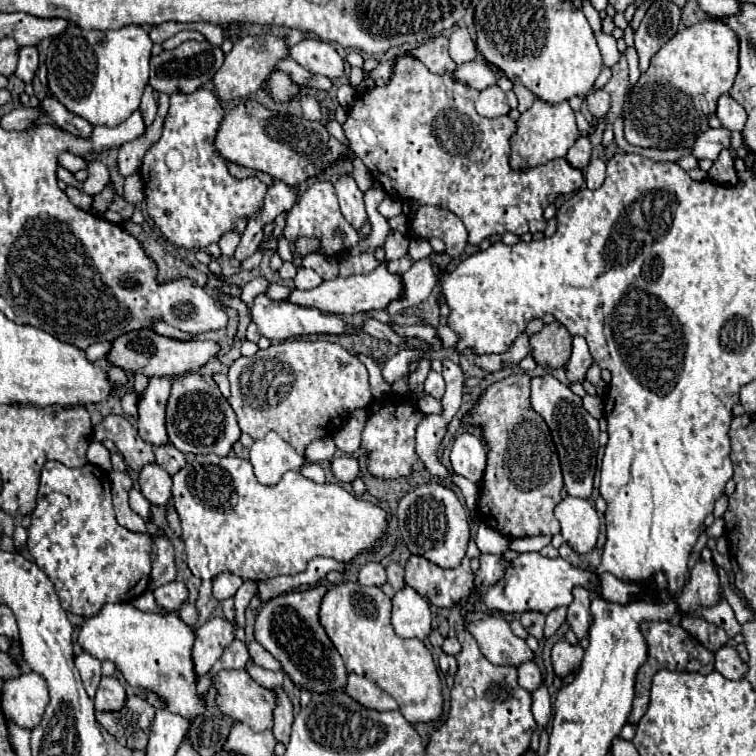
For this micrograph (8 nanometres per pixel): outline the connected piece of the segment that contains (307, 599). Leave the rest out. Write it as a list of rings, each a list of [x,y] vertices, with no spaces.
[[[315,585],[305,591],[289,591],[269,599],[261,605],[255,621],[255,639],[281,661],[283,671],[293,679],[293,683],[309,689],[313,693],[325,693],[329,689],[341,689],[347,681],[347,671],[341,655],[329,641],[325,629],[319,623],[319,605],[325,595],[325,585]]]

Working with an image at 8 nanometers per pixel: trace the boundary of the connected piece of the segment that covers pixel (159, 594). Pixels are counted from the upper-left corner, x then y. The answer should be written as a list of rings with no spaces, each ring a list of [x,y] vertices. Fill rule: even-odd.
[[[173,581],[155,589],[155,601],[167,611],[177,611],[187,601],[187,587],[181,581]]]

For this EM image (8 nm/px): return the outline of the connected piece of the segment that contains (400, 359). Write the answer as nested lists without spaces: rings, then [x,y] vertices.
[[[401,349],[395,357],[391,357],[391,359],[385,363],[385,367],[381,369],[381,375],[383,375],[385,383],[393,383],[393,381],[401,379],[401,377],[407,373],[407,365],[409,365],[411,361],[415,361],[417,355],[419,355],[419,353],[413,351],[413,349]]]

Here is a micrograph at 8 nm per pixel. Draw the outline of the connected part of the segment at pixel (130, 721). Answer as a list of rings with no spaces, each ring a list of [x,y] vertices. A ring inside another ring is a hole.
[[[127,697],[119,711],[95,713],[95,719],[127,749],[145,749],[155,709],[141,697]],[[145,713],[145,721],[143,721]]]

